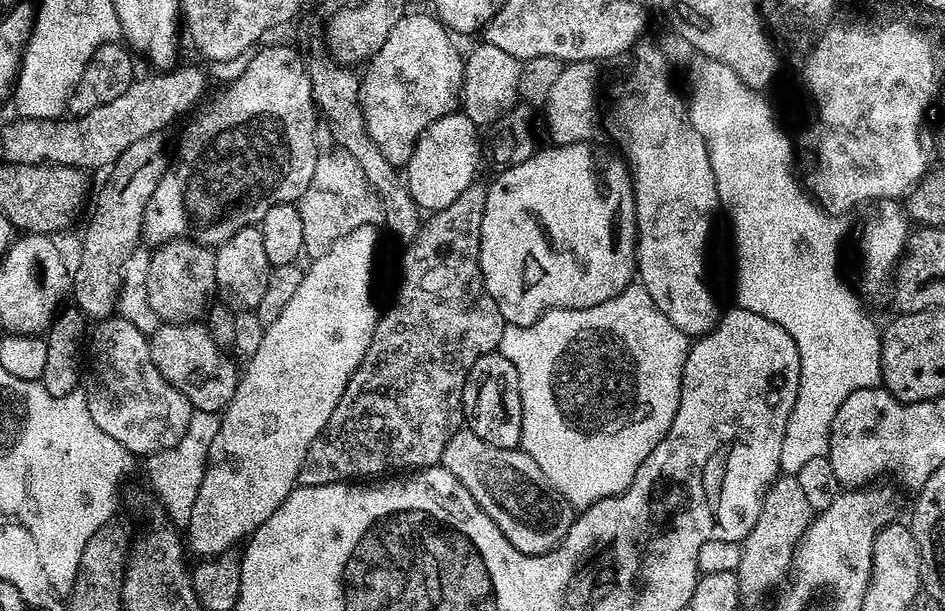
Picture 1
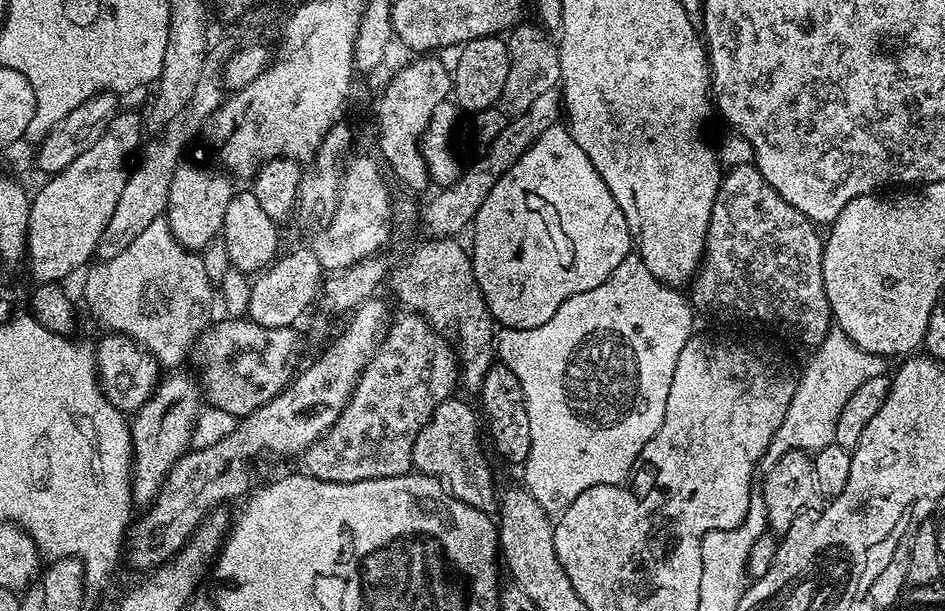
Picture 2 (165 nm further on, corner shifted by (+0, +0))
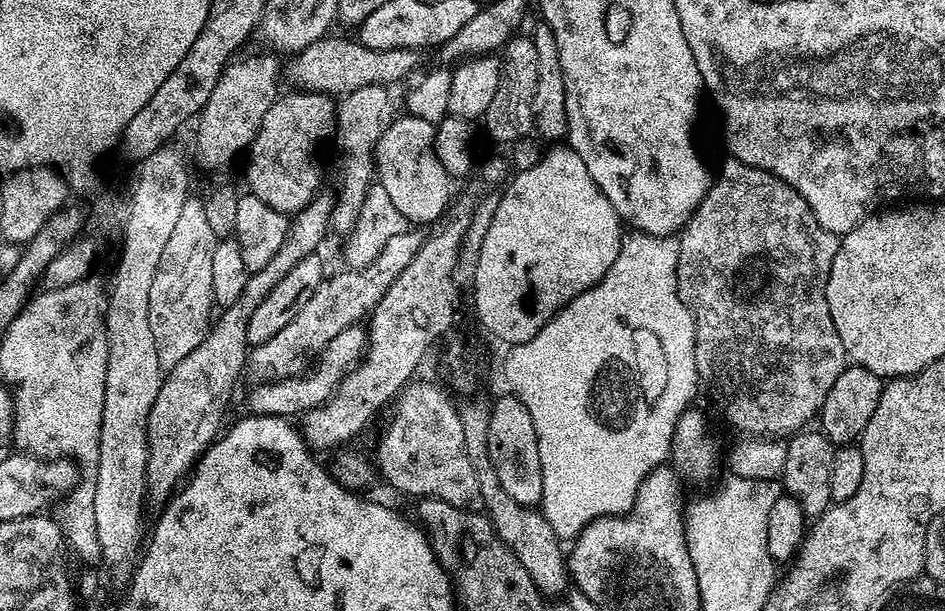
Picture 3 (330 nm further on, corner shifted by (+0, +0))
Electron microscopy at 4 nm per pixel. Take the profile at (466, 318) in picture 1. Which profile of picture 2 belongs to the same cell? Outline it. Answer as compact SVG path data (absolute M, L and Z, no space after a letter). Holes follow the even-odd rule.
M404 310L401 313L401 316L391 317L384 339L364 367L364 373L360 375L356 389L348 399L338 422L334 422L329 432L304 453L303 471L315 480L345 484L409 475L413 471L414 442L422 426L426 426L426 422L434 414L434 410L442 406L442 402L453 399L455 392L452 391L458 388L460 379L460 366L455 347L441 333L432 329L417 312Z

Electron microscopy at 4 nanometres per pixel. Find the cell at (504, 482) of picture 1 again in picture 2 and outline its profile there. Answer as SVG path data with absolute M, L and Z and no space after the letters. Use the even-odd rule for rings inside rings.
M453 398L451 400L447 400L446 402L442 402L442 406L438 406L438 410L434 410L434 414L430 417L430 419L426 422L426 426L422 426L422 430L418 434L418 438L414 442L414 454L412 455L412 466L413 469L421 476L434 476L437 480L443 482L448 491L452 493L453 496L456 497L457 500L460 500L463 504L469 504L474 508L478 508L481 510L488 510L497 503L498 500L498 488L495 488L492 485L492 468L488 465L488 460L484 457L484 452L480 449L480 432L482 436L482 428L476 425L476 416L478 420L478 414L472 410L471 406L467 404L464 400L459 400L459 398Z

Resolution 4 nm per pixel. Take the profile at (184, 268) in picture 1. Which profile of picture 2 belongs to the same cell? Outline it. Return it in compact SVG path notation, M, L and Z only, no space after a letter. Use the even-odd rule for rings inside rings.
M184 162L176 169L170 182L166 219L174 238L184 249L207 249L224 231L226 208L232 201L234 187L232 188L231 184L233 181L223 171L215 171Z

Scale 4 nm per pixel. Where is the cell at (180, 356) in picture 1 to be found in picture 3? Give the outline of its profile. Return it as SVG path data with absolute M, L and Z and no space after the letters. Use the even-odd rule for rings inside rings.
M360 324L350 326L338 334L324 351L319 353L315 361L316 369L309 374L305 380L294 380L295 378L272 378L269 384L256 384L252 388L252 393L248 396L248 404L253 413L257 416L279 416L281 418L292 418L297 414L303 414L309 408L317 408L325 400L332 397L336 388L344 381L344 377L360 363L364 349L366 347L366 332Z

